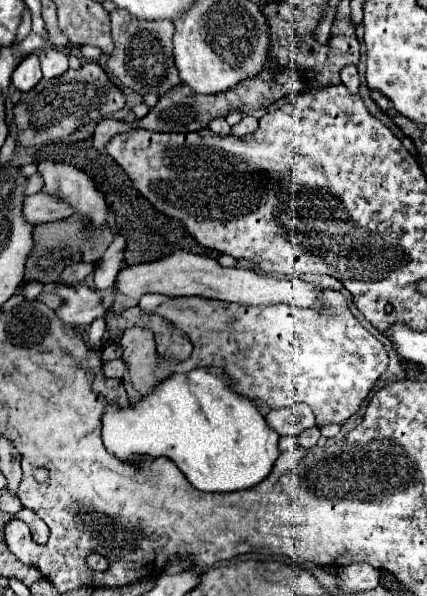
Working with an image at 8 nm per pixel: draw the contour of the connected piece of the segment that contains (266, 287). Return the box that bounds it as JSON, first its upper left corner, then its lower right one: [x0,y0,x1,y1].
[114,251,318,307]

